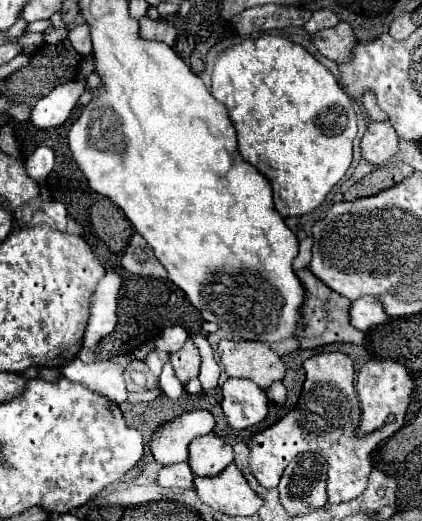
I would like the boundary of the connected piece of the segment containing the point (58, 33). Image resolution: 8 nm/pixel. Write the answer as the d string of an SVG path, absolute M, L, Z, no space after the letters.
M53 25L44 31L45 33L45 43L46 44L55 44L59 41L65 39L68 35L67 29L55 29Z

